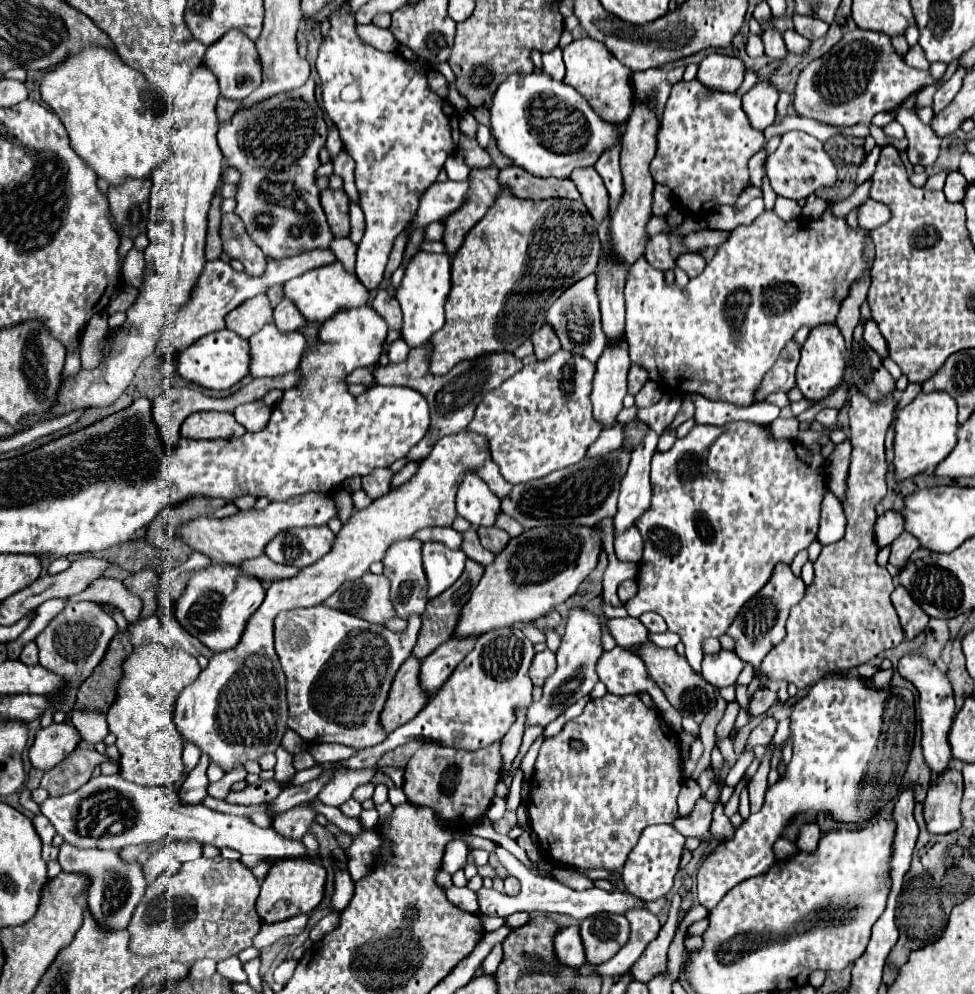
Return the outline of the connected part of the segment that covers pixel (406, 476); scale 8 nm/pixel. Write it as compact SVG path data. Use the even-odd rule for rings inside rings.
M410 461L401 471L393 475L391 484L393 488L397 488L406 483L417 472L420 462Z

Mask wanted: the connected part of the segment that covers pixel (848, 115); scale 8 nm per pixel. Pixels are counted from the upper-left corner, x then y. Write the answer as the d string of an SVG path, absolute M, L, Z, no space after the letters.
M855 29L845 33L829 53L811 61L801 71L791 105L799 117L849 127L861 121L869 123L877 113L895 111L907 97L937 81L929 71L909 67L905 59L895 53L885 33Z

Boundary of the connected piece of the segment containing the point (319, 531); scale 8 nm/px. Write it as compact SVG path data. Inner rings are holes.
M327 525L319 527L291 527L277 533L265 547L265 555L283 565L295 565L299 569L313 565L325 553L329 553L335 535Z

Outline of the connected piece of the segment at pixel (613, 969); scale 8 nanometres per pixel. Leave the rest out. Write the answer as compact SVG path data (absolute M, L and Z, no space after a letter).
M627 909L625 917L631 923L631 937L627 941L627 945L613 957L609 959L605 965L593 967L589 963L581 965L579 973L589 973L589 969L597 969L599 975L623 975L625 971L631 969L631 965L641 957L643 949L647 947L649 941L653 941L661 929L661 923L657 919L657 915L649 913L647 909Z

